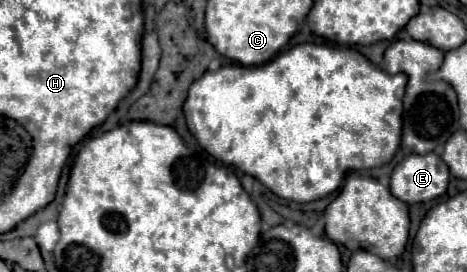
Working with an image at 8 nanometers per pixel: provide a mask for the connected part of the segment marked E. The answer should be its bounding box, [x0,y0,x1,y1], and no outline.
[391,152,449,204]

